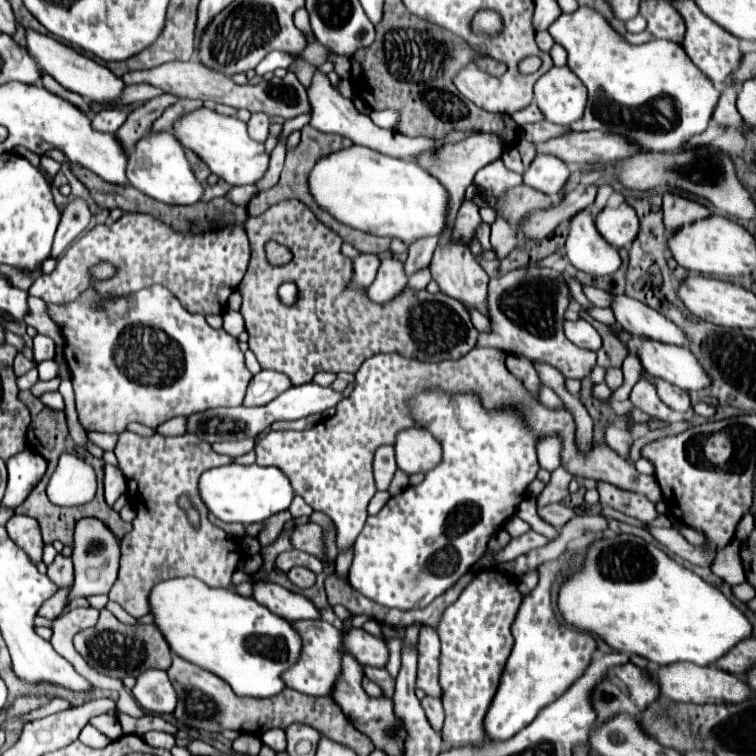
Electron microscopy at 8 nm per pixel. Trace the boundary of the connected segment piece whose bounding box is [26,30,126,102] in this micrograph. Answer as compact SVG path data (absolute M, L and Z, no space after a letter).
M28 30L26 38L28 38L28 52L36 60L36 64L40 64L40 68L44 68L52 78L56 78L64 88L68 88L84 98L90 98L90 102L114 100L122 94L126 84L120 78L116 78L106 66L100 66L94 60L90 60L88 56L82 56L80 52L72 50L70 46L64 46L58 40L38 34L34 30Z

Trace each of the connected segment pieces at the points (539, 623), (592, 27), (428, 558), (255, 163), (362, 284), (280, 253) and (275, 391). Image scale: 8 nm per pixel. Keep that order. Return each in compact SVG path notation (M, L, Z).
M570 552L540 566L538 586L522 600L512 624L514 648L500 678L498 692L484 716L484 732L490 740L508 740L526 728L542 708L560 698L590 666L596 642L588 632L564 626L556 620L550 606L550 584L570 566Z
M580 6L572 14L560 14L550 24L548 32L560 46L566 48L568 68L582 80L582 84L588 90L586 110L582 118L570 126L574 132L606 130L606 132L616 132L616 134L628 134L628 138L632 138L632 142L640 144L642 148L672 152L680 148L694 134L700 134L706 130L712 118L712 112L718 104L720 92L716 90L712 80L708 80L708 76L704 76L704 72L700 72L692 64L692 60L688 60L680 44L670 42L670 40L628 44L624 36L620 36L600 12L588 6Z
M422 392L420 396L414 396L412 398L412 404L410 404L410 410L412 410L412 416L426 428L430 430L442 444L444 448L444 460L426 474L426 478L418 484L418 486L410 486L410 488L404 488L400 494L392 496L386 506L380 510L380 514L376 516L368 516L368 526L364 526L364 530L360 532L360 536L356 538L356 544L354 544L354 560L352 560L352 566L350 566L350 584L360 592L364 594L366 598L382 604L382 606L390 606L390 608L400 608L400 610L412 610L412 608L424 608L428 606L436 596L440 596L444 590L448 590L452 584L456 584L456 580L460 576L464 576L472 564L486 552L486 544L490 540L490 536L494 532L500 530L500 526L504 524L506 518L514 516L518 504L522 502L524 498L524 492L528 488L528 484L536 478L536 472L538 472L538 458L536 458L536 442L534 442L534 436L532 432L526 428L522 416L514 410L494 410L494 412L488 412L482 408L480 400L474 396L474 394L456 394L456 396L448 396L444 392Z
M206 106L188 112L186 116L178 118L172 128L176 140L182 144L182 148L192 150L218 178L226 180L232 186L240 184L256 184L262 174L268 168L270 156L264 152L264 144L254 142L248 136L246 122L234 118L234 116L222 116Z
M360 254L354 260L354 280L352 286L356 288L366 288L374 282L376 272L380 266L380 258L376 254Z
M268 242L266 244L266 258L270 264L288 264L292 260L292 254L286 248L282 248L280 244Z
M262 370L256 376L252 376L246 394L264 394L264 396L280 396L284 390L288 390L292 382L282 372Z

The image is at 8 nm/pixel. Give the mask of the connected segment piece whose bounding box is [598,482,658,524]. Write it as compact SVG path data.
M598 482L598 492L600 492L600 504L620 510L632 518L642 520L644 524L650 524L658 512L656 506L642 494L638 492L628 492L622 488L616 488L608 482Z

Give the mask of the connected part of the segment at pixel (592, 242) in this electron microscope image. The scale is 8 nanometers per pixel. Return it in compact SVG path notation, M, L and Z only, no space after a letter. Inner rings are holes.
M590 208L580 210L576 216L572 216L566 250L570 264L590 276L614 274L620 268L618 250L600 236L594 226Z

